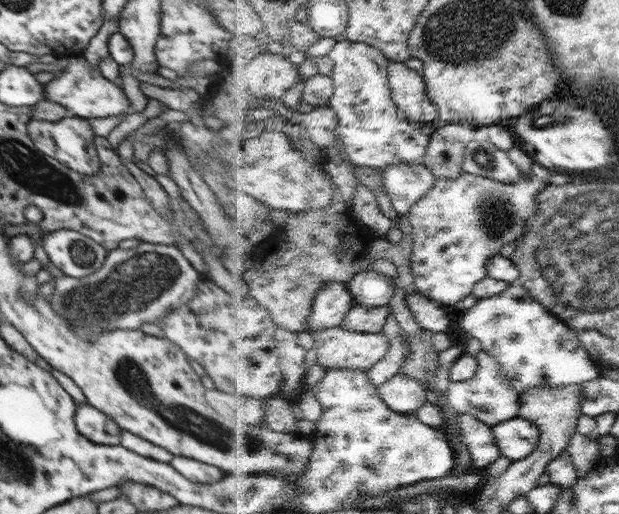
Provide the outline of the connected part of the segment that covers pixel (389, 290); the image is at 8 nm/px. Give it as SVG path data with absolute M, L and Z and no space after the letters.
M376 269L358 273L348 286L356 300L362 305L379 307L390 304L398 292L398 284L394 277L382 274Z

